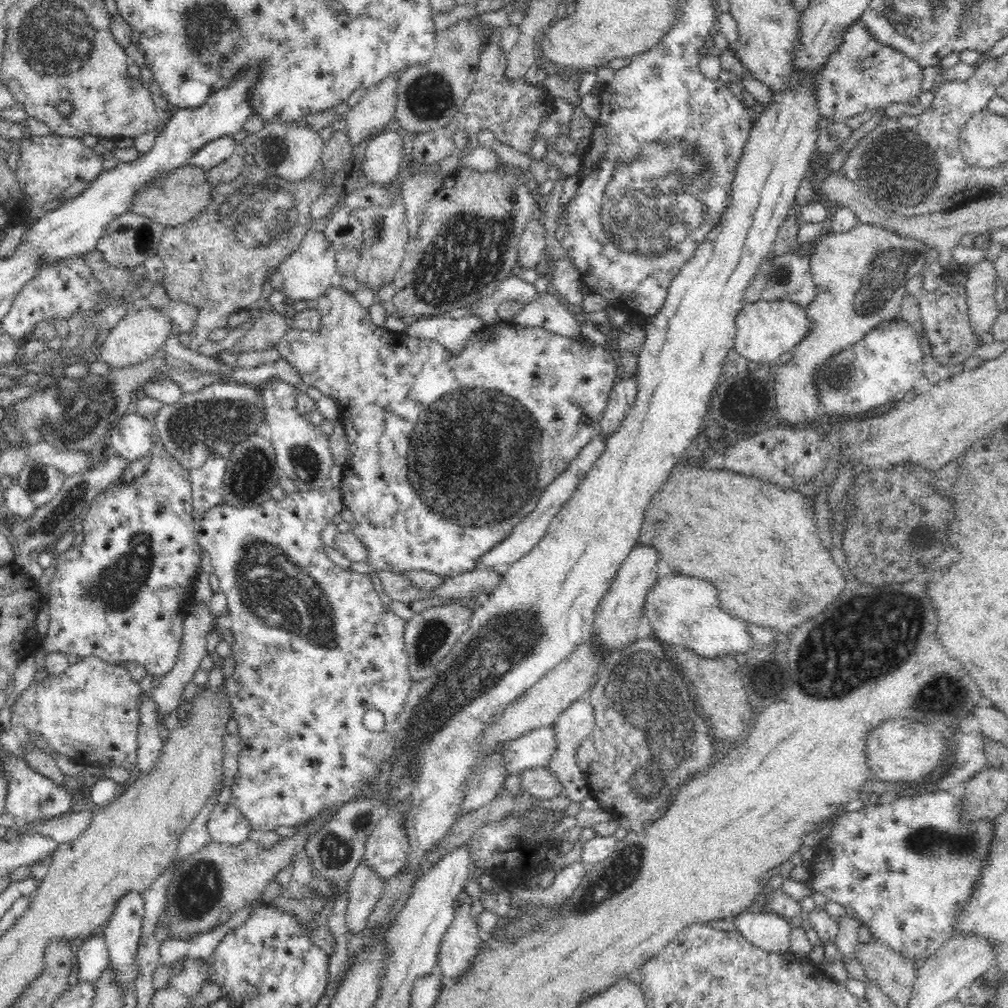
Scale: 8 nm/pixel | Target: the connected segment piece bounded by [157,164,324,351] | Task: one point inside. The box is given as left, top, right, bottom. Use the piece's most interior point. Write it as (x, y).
(219, 261)

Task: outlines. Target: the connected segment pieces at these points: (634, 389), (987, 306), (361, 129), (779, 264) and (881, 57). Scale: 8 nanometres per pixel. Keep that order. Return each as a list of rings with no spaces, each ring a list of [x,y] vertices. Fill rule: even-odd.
[[[628,376],[628,378],[619,378],[614,385],[614,390],[610,394],[610,400],[606,405],[604,414],[600,419],[599,436],[607,438],[614,434],[621,422],[624,420],[630,407],[634,406],[638,396],[637,377]]]
[[[984,259],[969,269],[965,289],[969,321],[974,333],[980,337],[991,331],[999,311],[994,299],[997,284],[996,269],[991,261]]]
[[[398,73],[364,91],[362,100],[345,114],[345,132],[350,145],[360,145],[377,130],[383,130],[395,116]]]
[[[800,252],[782,254],[782,256],[767,257],[761,264],[751,285],[744,294],[744,302],[753,303],[759,300],[775,301],[788,299],[802,307],[807,307],[816,298],[817,286],[810,270],[811,257]]]
[[[862,20],[849,24],[841,37],[841,45],[831,52],[815,78],[815,98],[822,117],[845,124],[857,114],[886,110],[892,104],[918,97],[923,91],[920,64],[902,51],[878,42]]]

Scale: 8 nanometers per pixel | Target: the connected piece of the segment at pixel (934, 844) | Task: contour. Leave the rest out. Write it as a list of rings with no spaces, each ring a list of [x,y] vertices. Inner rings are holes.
[[[926,791],[925,793],[914,796],[898,797],[888,801],[881,801],[877,805],[865,806],[860,811],[842,811],[836,818],[832,832],[824,840],[828,856],[826,860],[820,862],[818,858],[818,866],[812,874],[811,885],[814,891],[822,893],[827,900],[832,900],[841,904],[846,908],[852,908],[856,912],[863,926],[866,926],[871,934],[880,940],[881,943],[888,944],[894,951],[902,954],[905,958],[915,962],[916,960],[926,960],[930,956],[934,956],[947,940],[953,936],[952,930],[958,922],[960,910],[966,902],[970,902],[970,898],[975,894],[975,887],[983,874],[982,864],[987,860],[991,850],[994,837],[994,826],[992,821],[978,820],[978,822],[965,822],[963,816],[964,799],[963,794],[950,793],[946,791]]]

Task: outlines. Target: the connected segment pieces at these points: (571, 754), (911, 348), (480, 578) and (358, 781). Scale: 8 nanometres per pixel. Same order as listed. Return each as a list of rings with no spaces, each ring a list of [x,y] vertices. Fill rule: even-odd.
[[[589,693],[582,695],[578,700],[575,700],[568,708],[558,717],[554,729],[556,729],[556,752],[552,756],[548,769],[556,775],[556,779],[562,783],[564,794],[570,801],[582,802],[586,800],[590,794],[590,787],[587,785],[587,780],[583,778],[583,774],[579,769],[575,752],[579,748],[579,744],[591,734],[594,728],[594,707],[589,699]]]
[[[896,318],[880,323],[878,328],[868,332],[862,340],[834,356],[824,364],[815,375],[815,385],[820,396],[820,406],[827,414],[834,417],[861,417],[872,408],[890,403],[890,398],[904,395],[907,398],[914,392],[914,383],[923,376],[924,354],[920,348],[919,334],[903,318]]]
[[[479,567],[474,570],[446,577],[444,582],[435,590],[433,595],[440,598],[468,598],[472,594],[490,594],[500,584],[503,578],[504,567]]]
[[[327,486],[326,488],[318,488],[310,492],[297,491],[296,493],[286,494],[286,496],[281,500],[271,498],[261,507],[238,508],[222,502],[207,509],[205,515],[200,517],[196,522],[197,541],[199,542],[201,548],[206,550],[206,552],[208,552],[208,556],[210,556],[210,564],[212,565],[213,573],[218,577],[220,590],[227,596],[227,615],[230,615],[230,618],[232,619],[231,634],[234,637],[234,642],[233,645],[231,645],[231,658],[235,660],[235,671],[224,681],[223,688],[225,688],[225,692],[227,692],[227,696],[229,697],[229,702],[234,710],[234,716],[238,723],[238,732],[243,747],[239,752],[239,769],[237,774],[234,776],[234,783],[231,786],[231,796],[229,802],[240,810],[240,813],[244,816],[244,818],[246,818],[251,830],[276,831],[276,828],[280,828],[280,826],[296,826],[298,824],[304,824],[306,822],[316,820],[327,809],[340,807],[343,803],[352,800],[352,798],[356,798],[356,796],[360,794],[362,786],[366,786],[368,782],[376,782],[381,774],[381,765],[389,755],[388,744],[392,742],[390,734],[394,732],[394,727],[399,726],[397,716],[402,712],[402,705],[405,703],[406,695],[408,694],[411,684],[413,683],[412,675],[410,675],[408,668],[408,654],[404,651],[404,632],[407,626],[407,621],[402,620],[402,618],[399,618],[394,613],[388,613],[386,606],[382,604],[380,598],[378,597],[378,591],[374,589],[374,584],[370,578],[370,573],[359,573],[358,571],[353,571],[350,568],[341,568],[326,555],[325,544],[321,539],[322,530],[324,530],[326,525],[334,521],[334,516],[336,516],[336,514],[340,514],[343,508],[344,503],[342,493],[340,493],[338,489],[332,489]],[[368,710],[380,710],[380,712],[384,714],[385,727],[383,728],[383,731],[374,732],[366,728],[364,723],[362,723],[362,717],[366,714],[366,712],[368,712]]]

